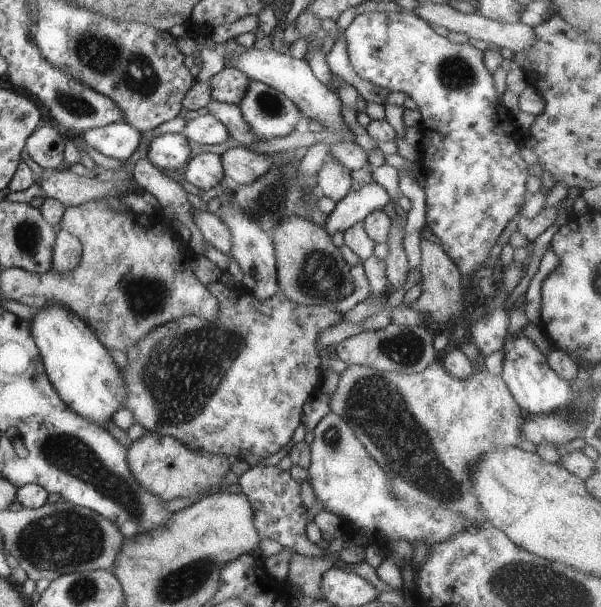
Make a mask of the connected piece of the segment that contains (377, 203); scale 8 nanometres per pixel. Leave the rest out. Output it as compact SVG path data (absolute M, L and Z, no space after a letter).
M376 182L356 186L323 220L321 227L329 234L343 233L357 222L363 221L372 211L386 207L391 202L388 191Z

